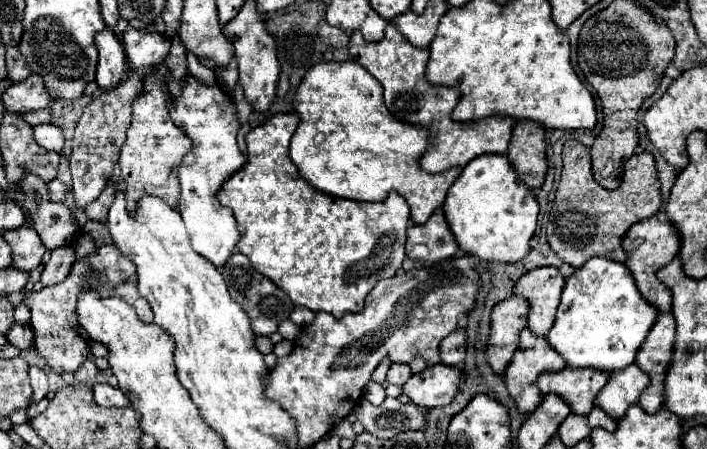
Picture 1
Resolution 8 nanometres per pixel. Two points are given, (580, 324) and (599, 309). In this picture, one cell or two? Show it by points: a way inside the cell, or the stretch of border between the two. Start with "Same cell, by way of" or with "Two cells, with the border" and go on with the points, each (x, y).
Same cell, by way of (585, 312)

